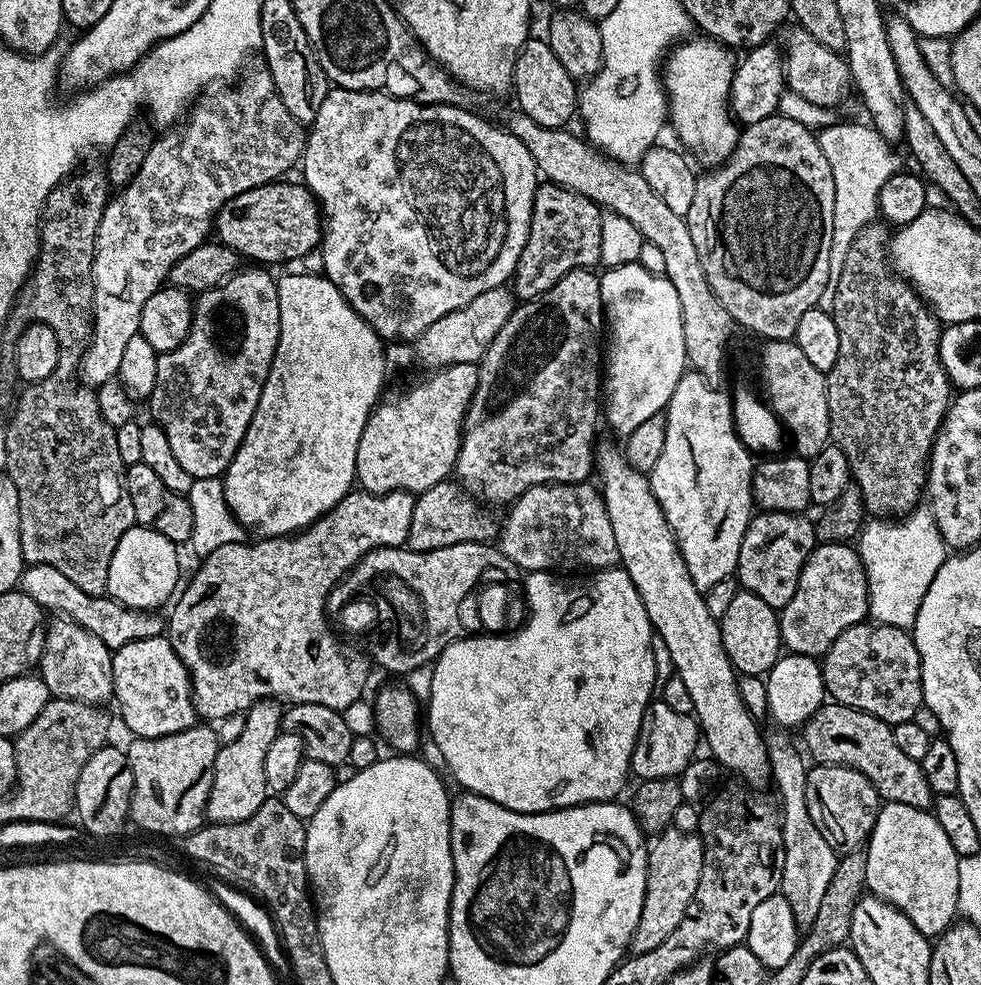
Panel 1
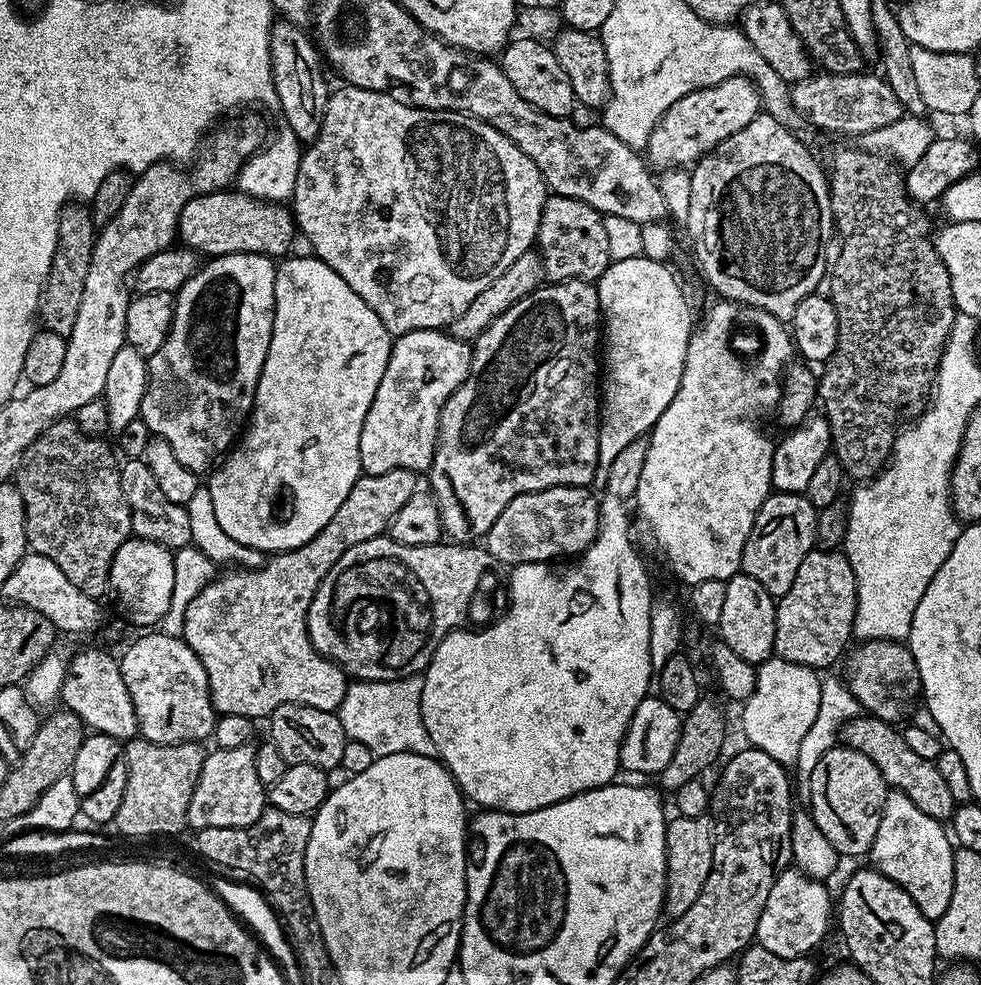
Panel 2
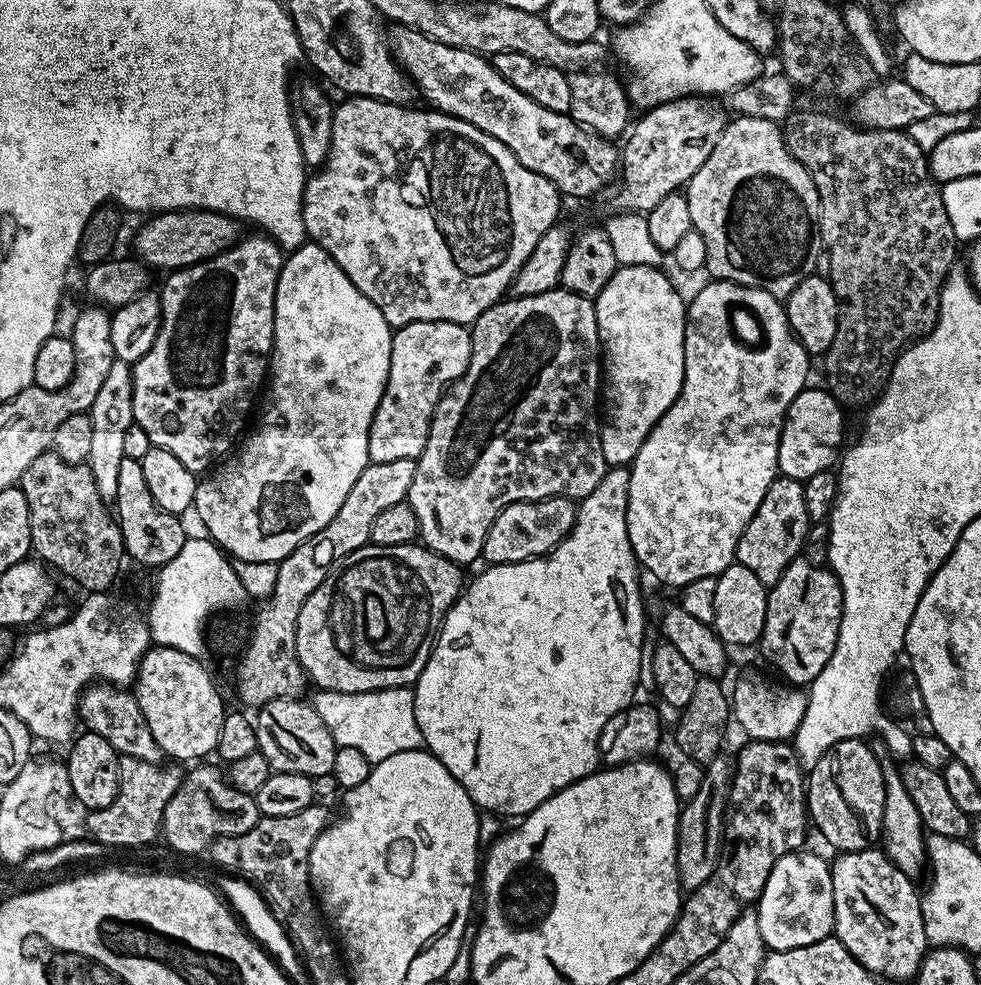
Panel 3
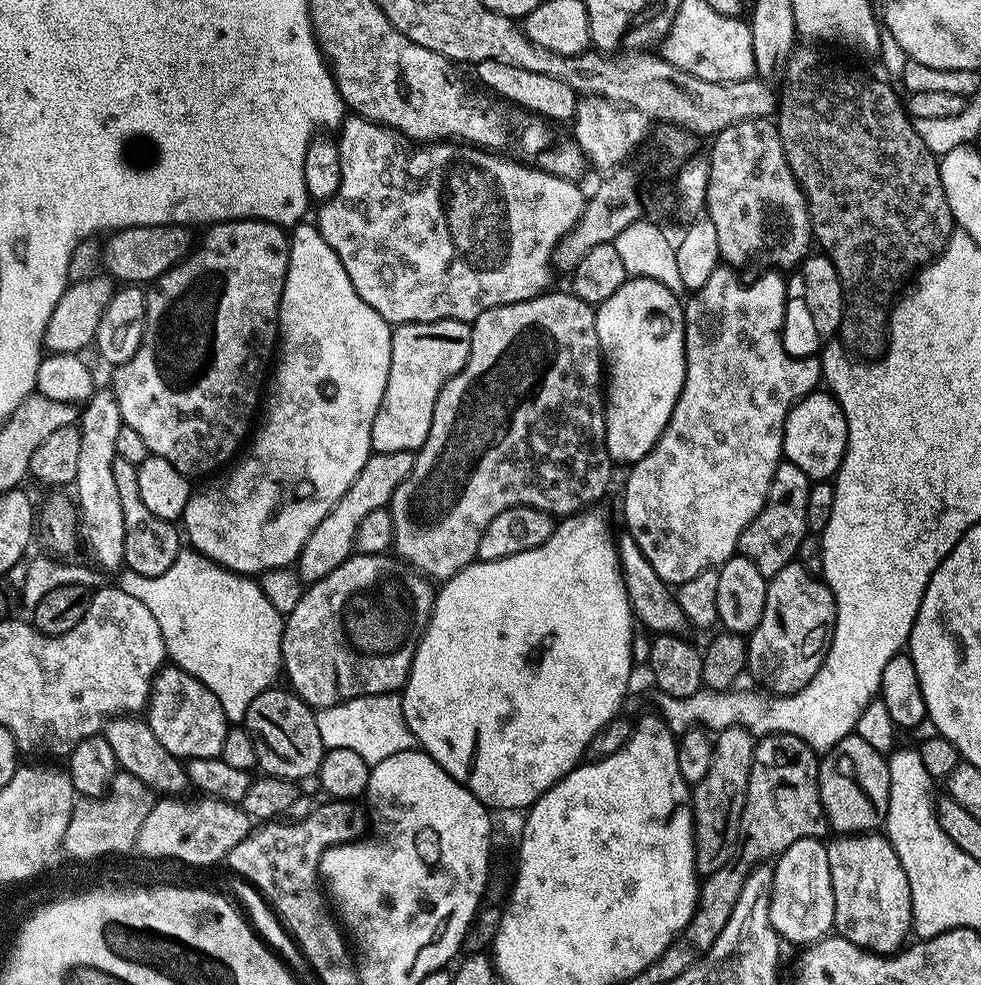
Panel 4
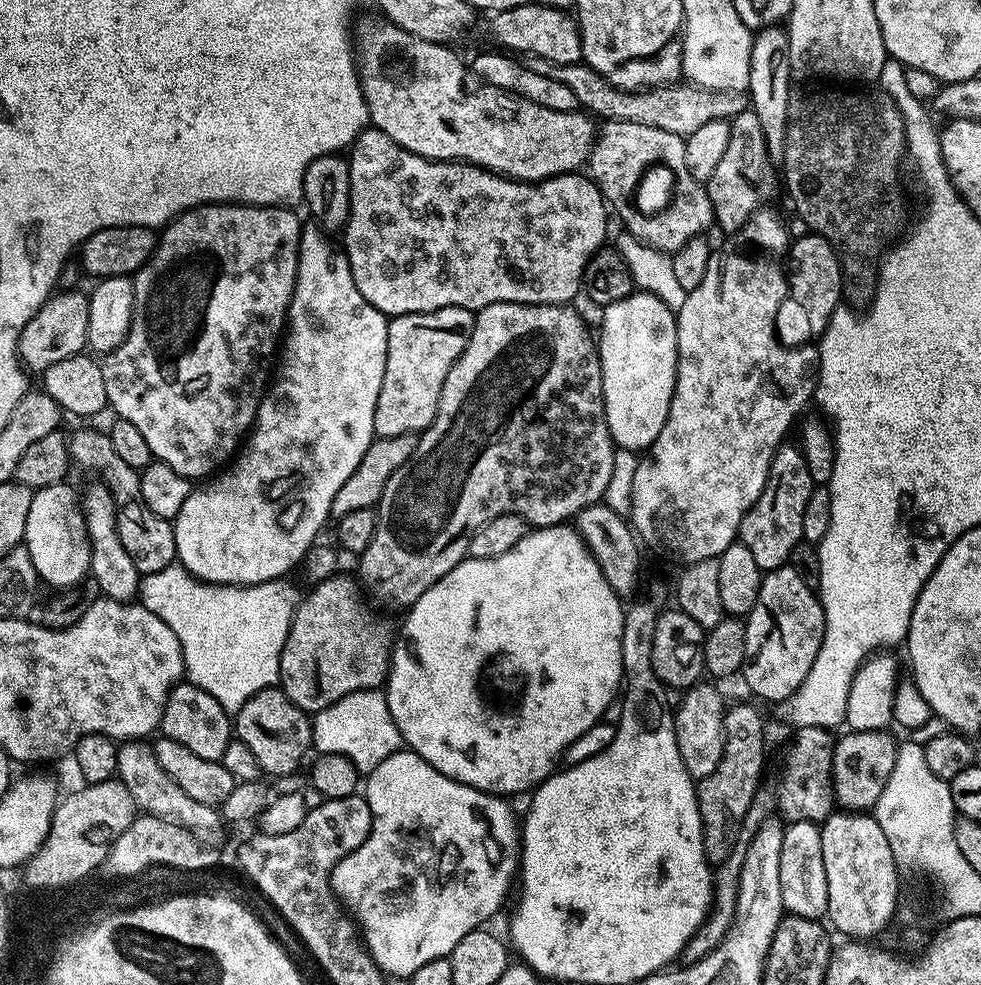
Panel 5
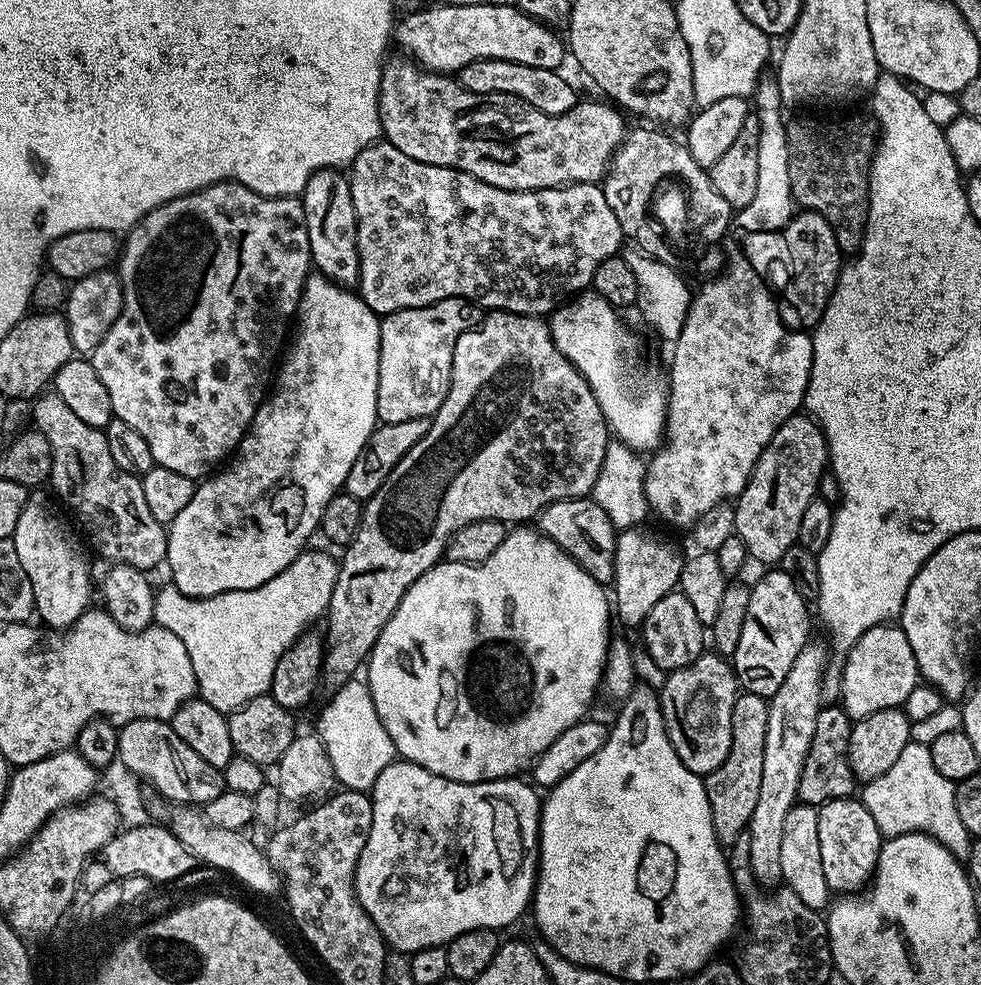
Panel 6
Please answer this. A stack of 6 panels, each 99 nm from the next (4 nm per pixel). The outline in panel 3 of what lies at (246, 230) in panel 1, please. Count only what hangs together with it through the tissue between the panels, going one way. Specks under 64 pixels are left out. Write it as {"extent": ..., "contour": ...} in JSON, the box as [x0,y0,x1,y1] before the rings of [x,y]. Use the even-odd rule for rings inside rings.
{"extent":[135,208,241,270],"contour":[[[190,208],[178,212],[162,212],[153,215],[136,232],[135,259],[148,265],[149,269],[175,270],[201,264],[220,252],[225,252],[241,235],[241,225],[232,217],[217,212]]]}

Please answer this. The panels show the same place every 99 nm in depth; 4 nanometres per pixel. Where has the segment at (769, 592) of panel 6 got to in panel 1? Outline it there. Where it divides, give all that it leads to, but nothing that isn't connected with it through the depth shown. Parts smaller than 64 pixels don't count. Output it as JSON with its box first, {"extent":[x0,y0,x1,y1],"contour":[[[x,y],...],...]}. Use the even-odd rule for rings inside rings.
{"extent":[778,542,868,657],"contour":[[[848,542],[817,543],[802,566],[794,598],[779,609],[778,615],[783,647],[789,653],[823,657],[842,630],[865,623],[868,616],[868,579],[859,551]]]}

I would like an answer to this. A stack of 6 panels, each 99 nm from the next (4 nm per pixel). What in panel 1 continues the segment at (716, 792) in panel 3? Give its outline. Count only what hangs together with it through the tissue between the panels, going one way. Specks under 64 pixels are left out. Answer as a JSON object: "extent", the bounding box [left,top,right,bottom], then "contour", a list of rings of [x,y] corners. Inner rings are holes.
{"extent":[630,826,704,953],"contour":[[[669,826],[651,841],[648,849],[648,877],[642,918],[638,918],[638,926],[634,930],[630,945],[633,953],[654,950],[654,946],[666,942],[666,938],[670,938],[678,922],[686,918],[686,910],[702,878],[703,865],[704,841],[695,832],[683,832]]]}

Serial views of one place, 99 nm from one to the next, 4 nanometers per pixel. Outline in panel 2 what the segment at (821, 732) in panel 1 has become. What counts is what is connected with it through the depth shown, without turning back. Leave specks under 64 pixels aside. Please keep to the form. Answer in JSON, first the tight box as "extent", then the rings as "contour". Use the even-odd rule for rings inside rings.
{"extent":[840,714,957,822],"contour":[[[861,714],[851,717],[841,727],[840,738],[847,747],[866,754],[878,766],[878,770],[881,771],[882,778],[888,786],[906,794],[906,798],[910,798],[910,802],[914,802],[914,806],[918,806],[918,810],[922,810],[922,814],[930,814],[930,818],[941,822],[951,821],[957,802],[954,794],[950,794],[950,789],[943,781],[942,774],[938,774],[935,761],[912,753],[903,733],[900,733],[893,725],[876,716]]]}

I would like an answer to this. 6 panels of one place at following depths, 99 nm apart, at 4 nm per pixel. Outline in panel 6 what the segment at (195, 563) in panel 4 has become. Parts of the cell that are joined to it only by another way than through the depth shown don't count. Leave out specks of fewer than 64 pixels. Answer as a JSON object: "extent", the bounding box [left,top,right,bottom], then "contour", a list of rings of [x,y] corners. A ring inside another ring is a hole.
{"extent":[155,551,338,712],"contour":[[[312,551],[301,552],[299,558],[290,562],[286,570],[282,570],[282,574],[274,574],[270,582],[250,590],[234,590],[217,596],[199,598],[184,596],[182,590],[178,590],[175,586],[167,586],[168,588],[159,589],[156,592],[155,623],[161,628],[170,630],[170,634],[174,634],[182,641],[182,646],[186,646],[186,654],[190,654],[190,666],[194,666],[199,699],[210,702],[214,710],[224,712],[226,708],[224,700],[228,704],[241,705],[251,700],[252,697],[261,695],[262,688],[256,681],[256,667],[260,664],[260,656],[256,652],[250,653],[244,668],[240,668],[240,636],[268,636],[273,632],[276,636],[295,638],[309,631],[308,616],[304,612],[327,613],[330,594],[334,594],[338,560],[335,555],[332,557],[324,552]]]}

